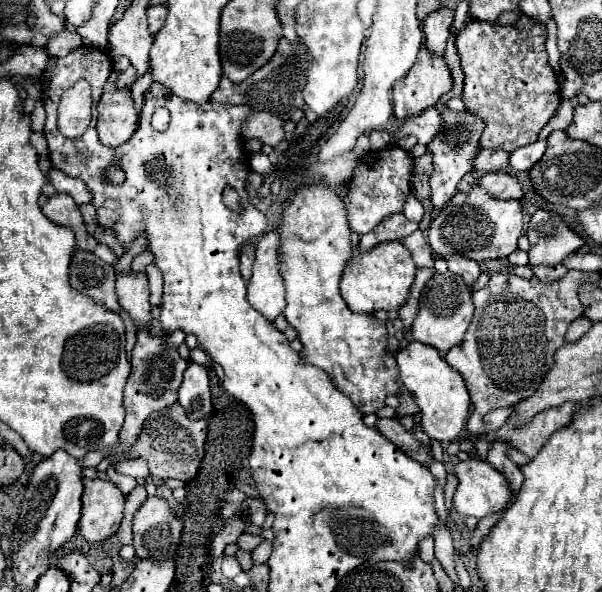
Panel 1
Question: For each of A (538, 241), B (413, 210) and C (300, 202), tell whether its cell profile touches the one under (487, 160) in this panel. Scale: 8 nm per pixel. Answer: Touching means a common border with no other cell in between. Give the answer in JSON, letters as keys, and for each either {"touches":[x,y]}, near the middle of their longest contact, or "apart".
{"A":"apart","B":"apart","C":"apart"}

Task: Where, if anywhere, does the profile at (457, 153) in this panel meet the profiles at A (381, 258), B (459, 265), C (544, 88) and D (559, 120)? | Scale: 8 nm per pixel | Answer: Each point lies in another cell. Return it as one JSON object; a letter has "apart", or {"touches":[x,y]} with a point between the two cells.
{"A":"apart","B":"apart","C":{"touches":[482,124]},"D":"apart"}

